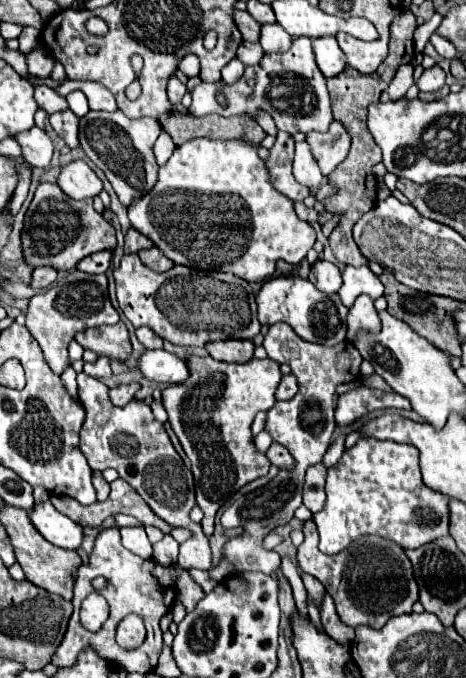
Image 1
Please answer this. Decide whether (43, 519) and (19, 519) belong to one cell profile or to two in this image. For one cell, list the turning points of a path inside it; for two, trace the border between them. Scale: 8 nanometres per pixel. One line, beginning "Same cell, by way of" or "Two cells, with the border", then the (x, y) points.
Two cells, with the border (29, 511), (31, 522), (45, 537), (45, 540), (48, 540), (48, 543), (68, 551), (78, 551)

